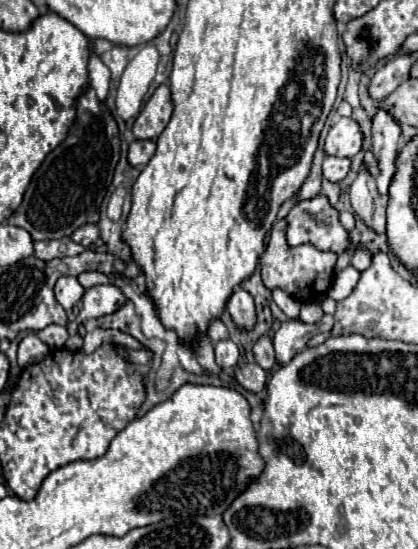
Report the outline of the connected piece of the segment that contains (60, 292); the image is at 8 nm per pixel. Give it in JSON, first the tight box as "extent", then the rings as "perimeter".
{"extent":[55,275,85,311],"perimeter":[[[65,275],[65,277],[59,277],[55,283],[55,297],[65,311],[73,309],[81,301],[83,293],[85,293],[85,289],[79,285],[77,277]]]}

